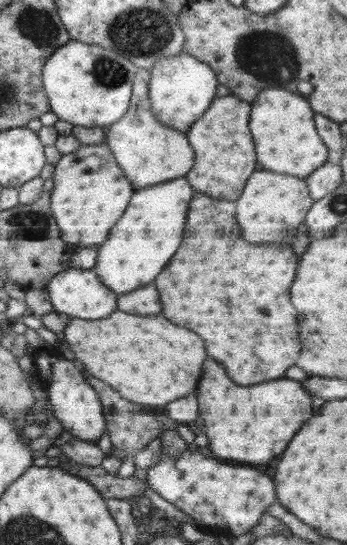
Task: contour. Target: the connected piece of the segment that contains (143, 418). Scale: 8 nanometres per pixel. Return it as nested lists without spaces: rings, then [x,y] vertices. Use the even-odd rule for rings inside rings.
[[[87,375],[87,383],[91,383],[91,387],[97,391],[97,395],[101,401],[103,417],[106,419],[106,431],[108,431],[113,447],[121,449],[126,456],[133,457],[143,454],[150,448],[150,443],[156,438],[161,437],[161,433],[166,429],[176,429],[178,421],[172,420],[165,413],[156,414],[153,407],[143,407],[141,404],[129,402],[109,389],[103,381],[89,377]]]

